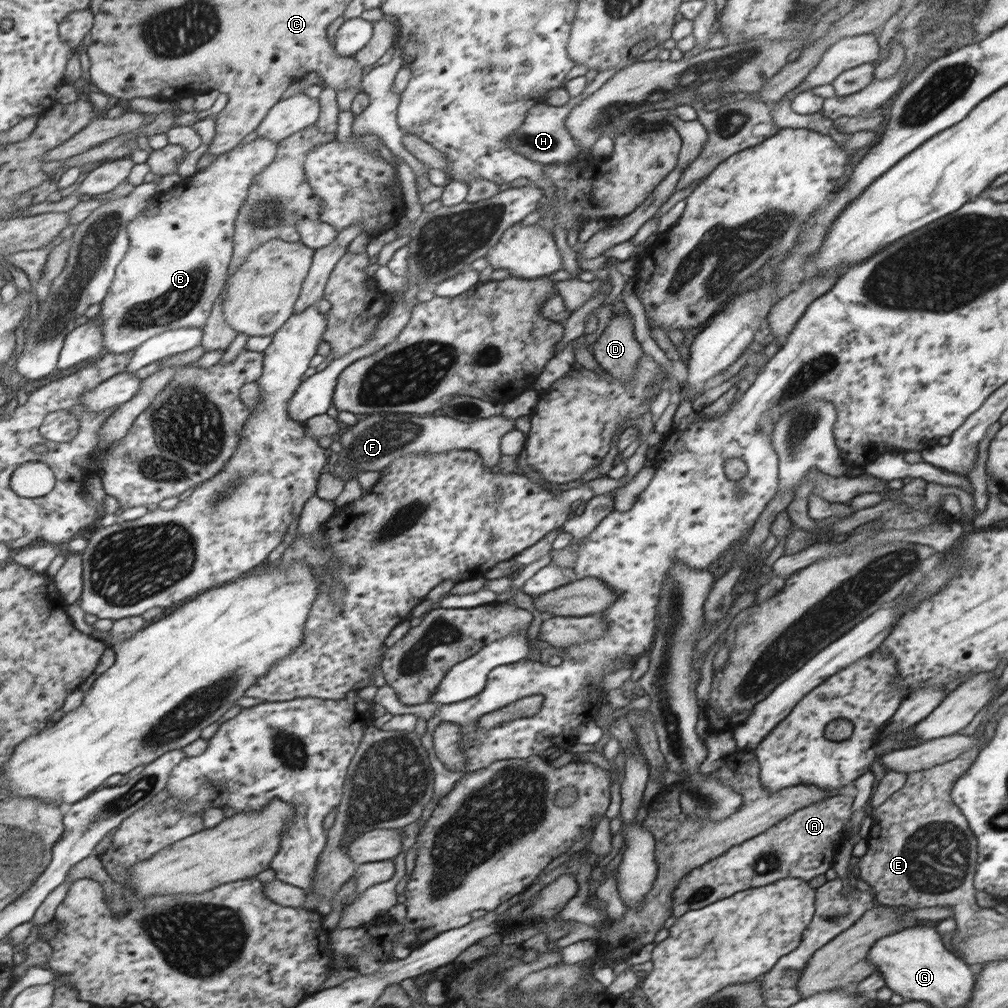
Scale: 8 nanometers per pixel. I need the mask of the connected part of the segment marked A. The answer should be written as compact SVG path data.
M833 795L825 800L817 801L816 804L804 806L800 810L794 810L774 826L764 830L745 842L731 846L725 853L720 854L705 865L695 867L691 873L679 880L673 892L673 909L671 916L681 917L683 913L690 910L697 910L711 904L712 902L730 897L733 893L742 890L765 886L784 878L800 878L804 881L811 880L817 874L823 874L827 868L819 866L827 860L831 862L831 856L841 840L841 826L851 814L851 796Z

